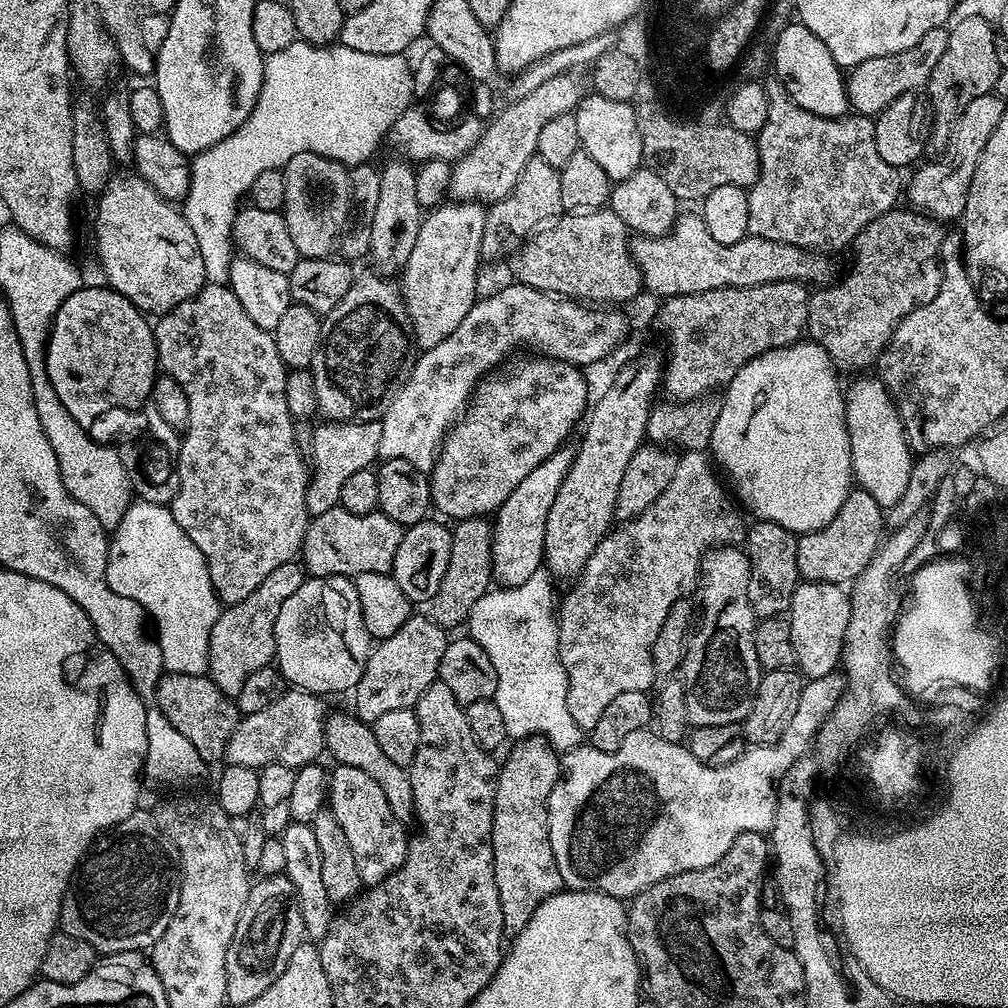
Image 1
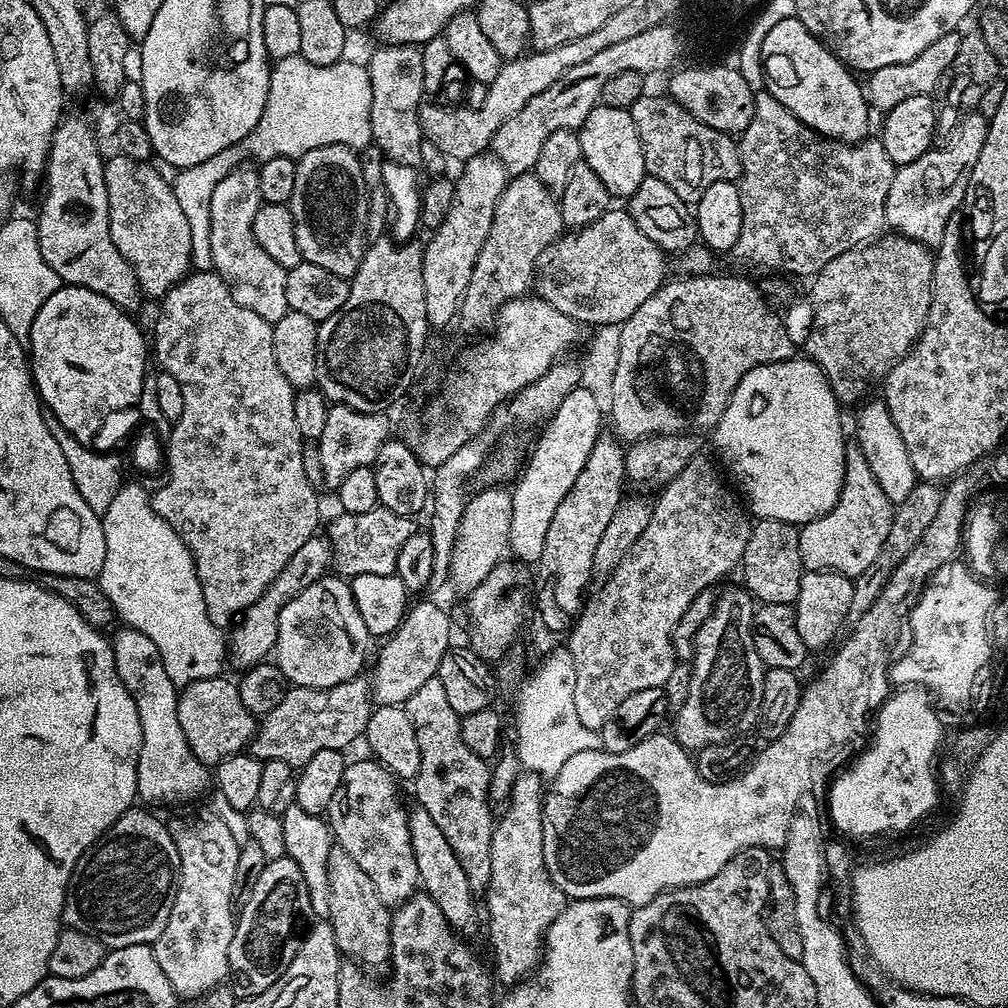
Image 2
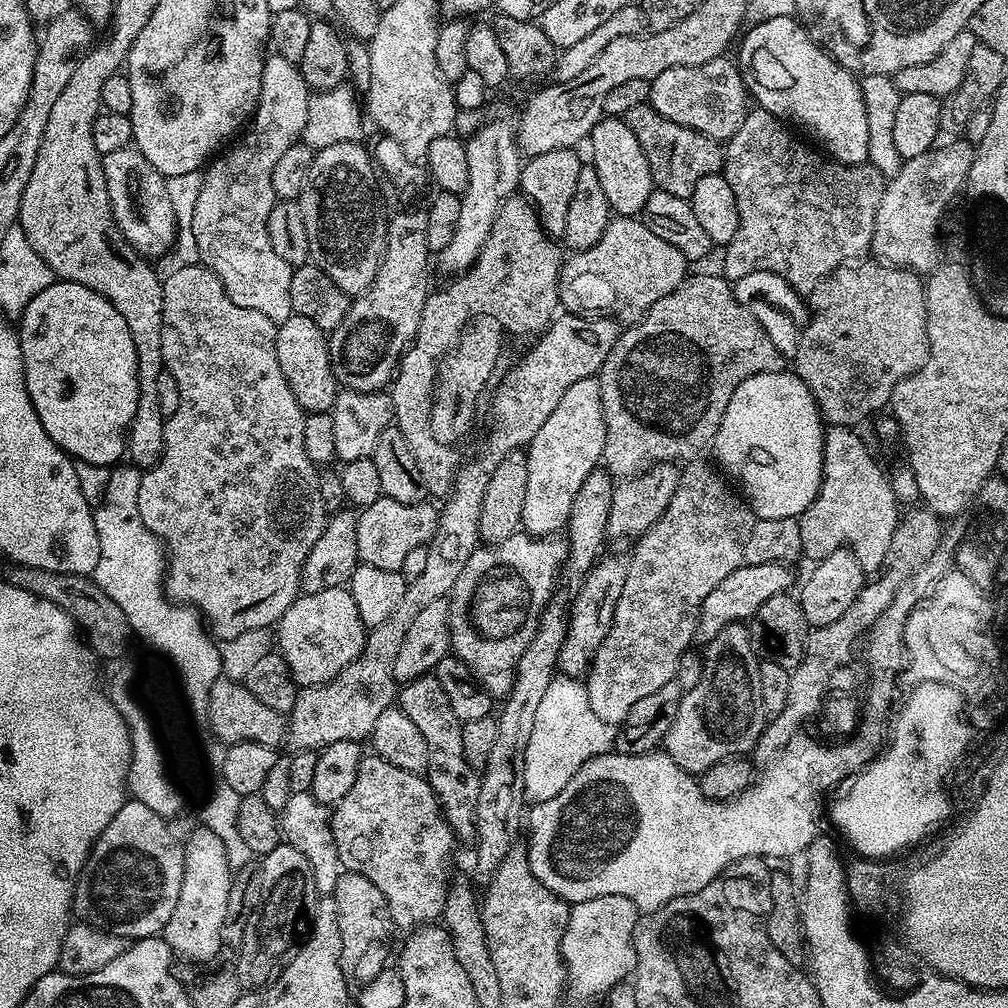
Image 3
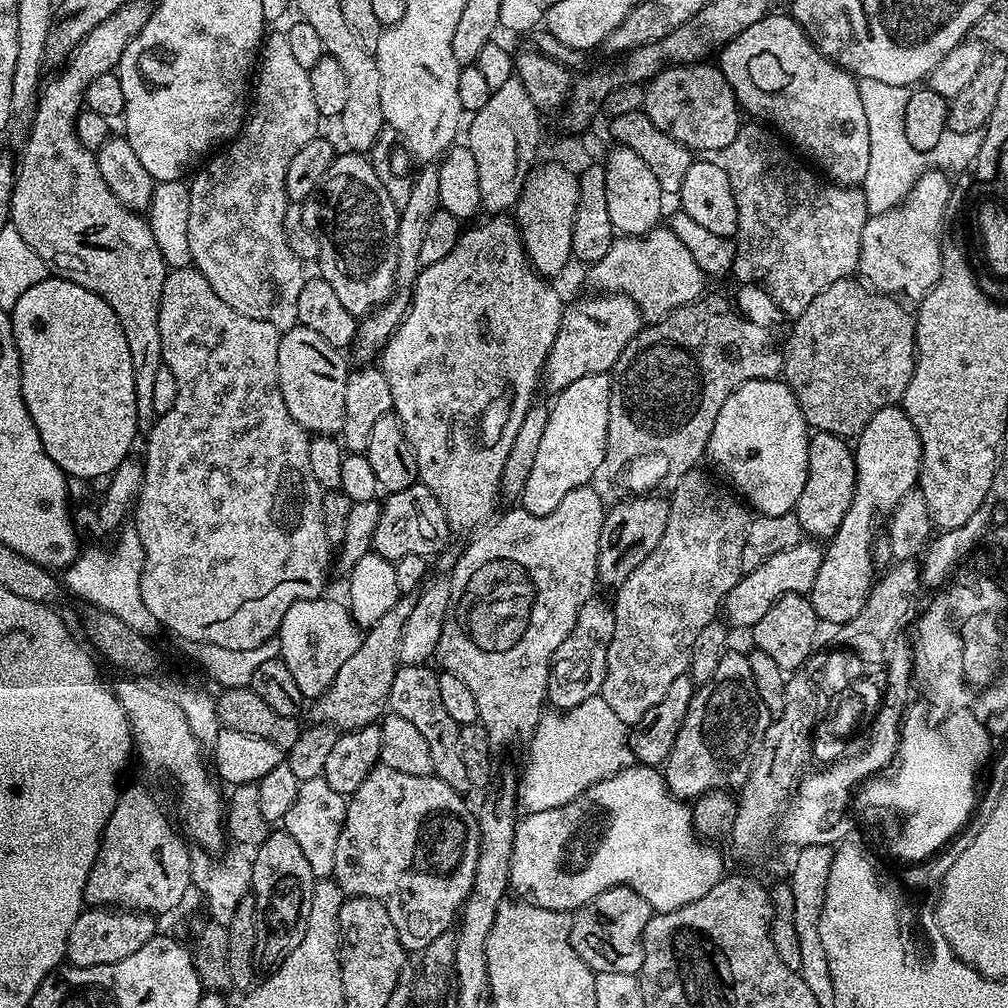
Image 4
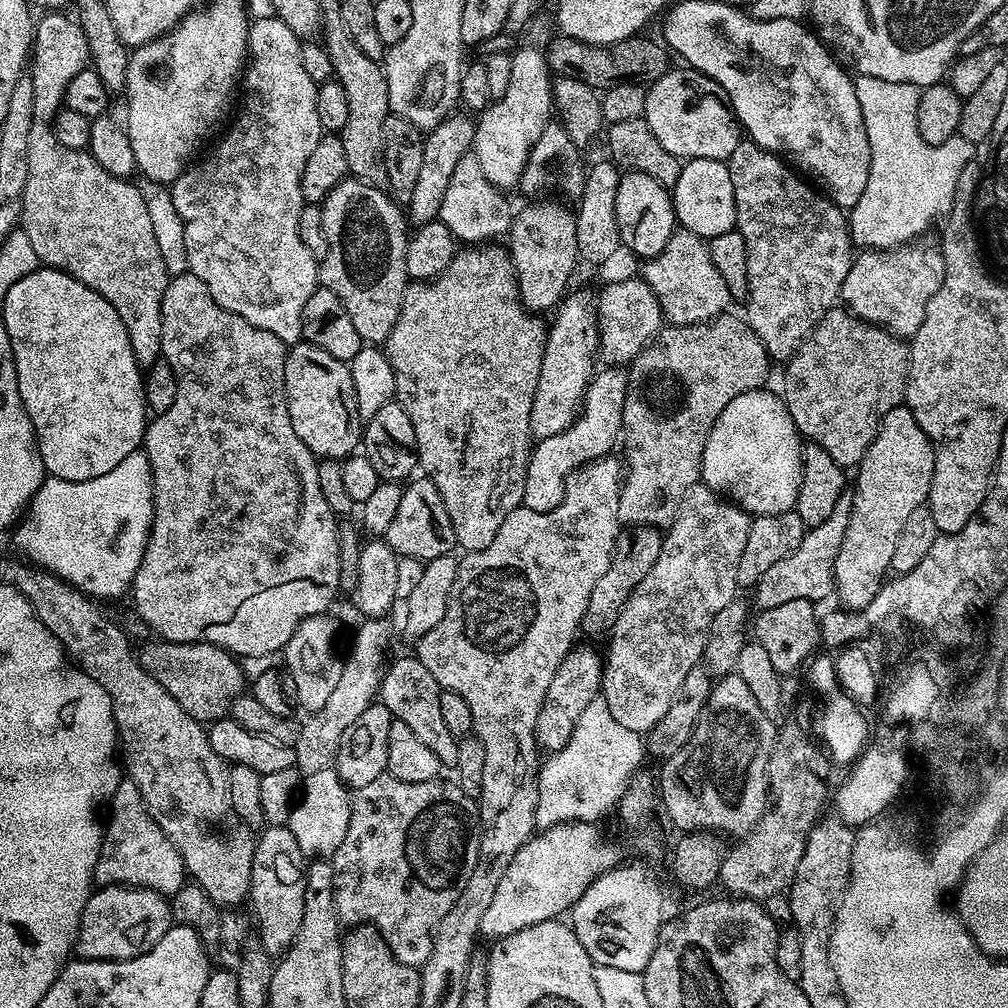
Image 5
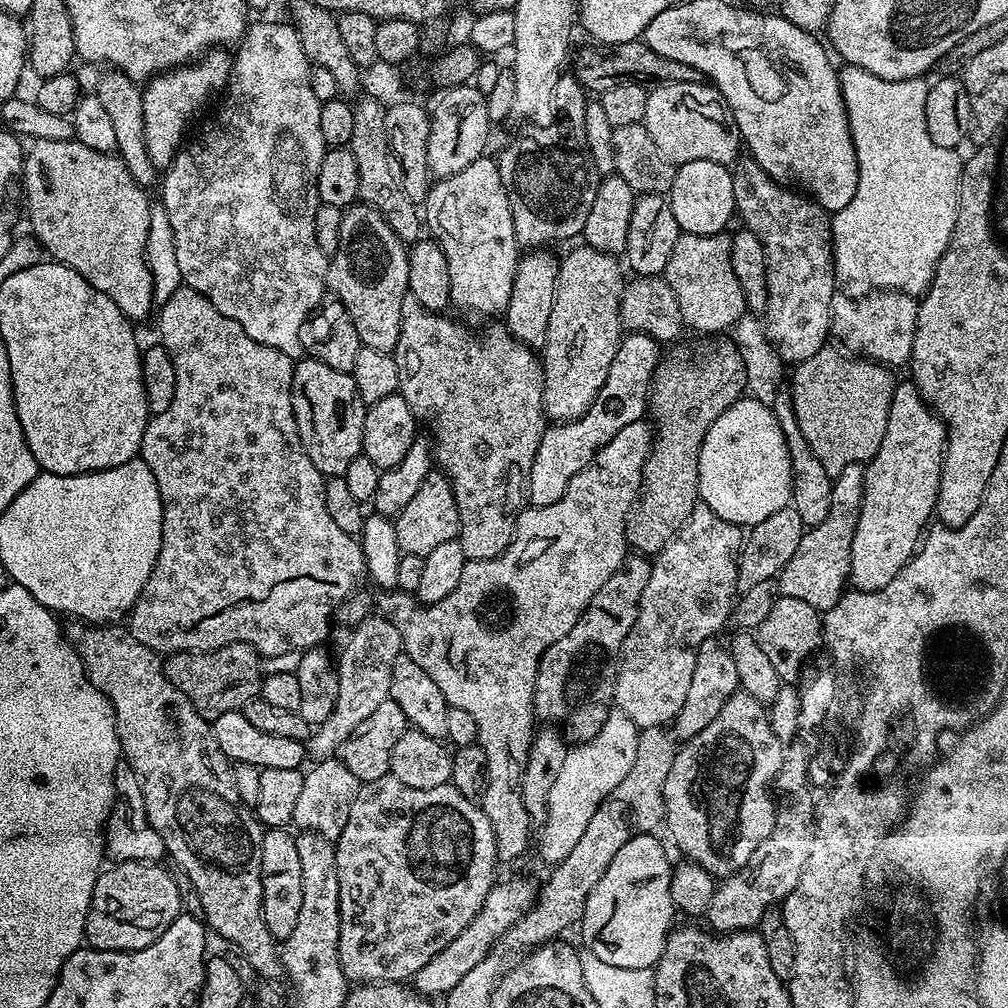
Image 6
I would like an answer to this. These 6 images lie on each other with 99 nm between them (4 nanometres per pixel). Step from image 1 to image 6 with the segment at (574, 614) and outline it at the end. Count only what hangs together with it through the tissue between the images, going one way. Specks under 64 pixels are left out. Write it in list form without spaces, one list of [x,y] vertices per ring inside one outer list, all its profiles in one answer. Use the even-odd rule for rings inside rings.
[[[700,502],[682,530],[678,530],[674,539],[652,560],[650,582],[646,582],[646,590],[642,590],[640,613],[630,634],[626,634],[616,670],[615,707],[634,721],[637,729],[671,725],[678,710],[682,710],[690,677],[694,675],[694,662],[698,662],[698,646],[713,639],[716,631],[724,623],[729,623],[732,615],[732,605],[738,596],[738,557],[745,539],[741,525],[718,518],[710,506]]]

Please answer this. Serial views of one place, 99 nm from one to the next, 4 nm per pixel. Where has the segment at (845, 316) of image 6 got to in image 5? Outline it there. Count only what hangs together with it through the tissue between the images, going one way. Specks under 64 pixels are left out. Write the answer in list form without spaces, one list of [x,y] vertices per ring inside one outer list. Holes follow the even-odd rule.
[[[864,250],[853,259],[850,270],[840,287],[843,307],[859,320],[876,324],[901,338],[911,338],[926,318],[926,306],[942,286],[944,259],[938,250],[932,252],[908,252],[912,250]]]

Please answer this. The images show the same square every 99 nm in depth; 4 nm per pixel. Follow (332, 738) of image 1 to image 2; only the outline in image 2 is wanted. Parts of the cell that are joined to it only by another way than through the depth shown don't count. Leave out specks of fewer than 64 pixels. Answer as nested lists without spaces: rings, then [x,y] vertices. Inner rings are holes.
[[[413,803],[408,808],[408,829],[410,846],[414,850],[414,862],[418,862],[418,874],[423,891],[430,898],[434,898],[434,902],[438,902],[438,910],[442,910],[446,922],[456,931],[457,936],[469,938],[468,936],[474,935],[479,928],[481,931],[482,912],[470,886],[470,878],[466,870],[462,870],[458,854],[450,846],[450,842],[446,842],[446,834],[442,834],[433,809]]]

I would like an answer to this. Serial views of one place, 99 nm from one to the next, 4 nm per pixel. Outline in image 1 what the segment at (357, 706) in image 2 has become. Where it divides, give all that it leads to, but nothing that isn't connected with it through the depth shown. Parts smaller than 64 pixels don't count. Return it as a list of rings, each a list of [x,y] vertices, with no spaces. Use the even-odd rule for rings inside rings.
[[[286,690],[278,702],[258,710],[258,714],[250,714],[241,719],[240,724],[230,734],[230,742],[224,751],[224,760],[228,764],[250,766],[262,769],[271,764],[290,766],[297,770],[305,764],[317,759],[324,747],[325,701],[314,692]]]

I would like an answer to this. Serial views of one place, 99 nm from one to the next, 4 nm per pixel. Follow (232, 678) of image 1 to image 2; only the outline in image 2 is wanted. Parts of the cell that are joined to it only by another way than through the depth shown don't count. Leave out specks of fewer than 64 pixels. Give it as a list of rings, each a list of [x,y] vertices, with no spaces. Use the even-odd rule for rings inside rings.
[[[323,535],[311,536],[302,546],[302,550],[296,551],[294,558],[282,566],[282,571],[278,578],[270,584],[258,602],[254,606],[247,608],[243,614],[235,621],[234,627],[230,632],[230,639],[227,641],[226,648],[230,653],[230,660],[240,667],[240,670],[253,668],[255,664],[265,663],[269,659],[270,653],[275,649],[276,639],[278,638],[278,618],[280,608],[290,598],[302,594],[306,586],[318,582],[329,571],[332,564],[332,547],[328,545],[327,539]]]

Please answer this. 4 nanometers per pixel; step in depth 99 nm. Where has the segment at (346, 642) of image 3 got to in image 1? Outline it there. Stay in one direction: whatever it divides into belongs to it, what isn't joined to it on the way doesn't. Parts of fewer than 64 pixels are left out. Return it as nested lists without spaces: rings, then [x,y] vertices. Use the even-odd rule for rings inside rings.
[[[313,576],[305,579],[304,584],[298,586],[298,590],[294,590],[294,594],[290,594],[290,598],[286,598],[286,602],[282,602],[282,606],[278,610],[278,618],[274,622],[274,642],[276,643],[275,667],[279,668],[281,674],[284,675],[285,681],[293,689],[302,692],[314,692],[321,698],[328,698],[331,692],[351,693],[362,678],[362,670],[366,670],[366,662],[368,661],[370,651],[370,637],[366,626],[362,622],[360,603],[358,602],[358,590],[355,583],[346,576]]]

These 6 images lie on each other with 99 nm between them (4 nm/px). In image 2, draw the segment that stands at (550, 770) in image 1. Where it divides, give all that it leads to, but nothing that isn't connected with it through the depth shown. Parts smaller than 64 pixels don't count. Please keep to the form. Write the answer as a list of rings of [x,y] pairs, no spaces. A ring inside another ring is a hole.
[[[521,771],[516,777],[512,793],[506,807],[504,817],[499,817],[492,830],[490,842],[490,882],[482,896],[482,904],[486,909],[486,932],[488,928],[488,944],[492,947],[494,976],[504,986],[515,986],[529,974],[535,973],[544,950],[544,937],[548,935],[548,927],[562,914],[566,897],[550,878],[546,870],[546,858],[542,854],[542,818],[544,817],[544,794],[546,784],[534,772]]]

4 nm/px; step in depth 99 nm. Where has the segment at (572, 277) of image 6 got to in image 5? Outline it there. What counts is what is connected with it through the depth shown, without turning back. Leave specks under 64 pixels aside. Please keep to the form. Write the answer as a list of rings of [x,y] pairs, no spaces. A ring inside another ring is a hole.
[[[569,291],[560,301],[547,325],[548,337],[542,354],[542,370],[538,370],[538,390],[534,390],[534,406],[530,406],[530,430],[533,441],[562,434],[576,421],[584,407],[584,395],[594,375],[592,356],[597,355],[600,326],[596,318],[593,293]]]

